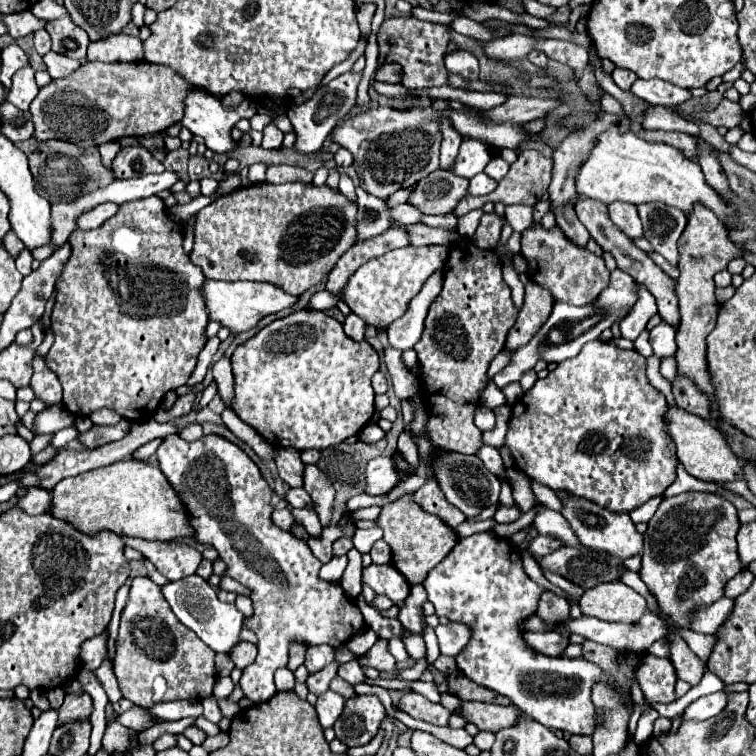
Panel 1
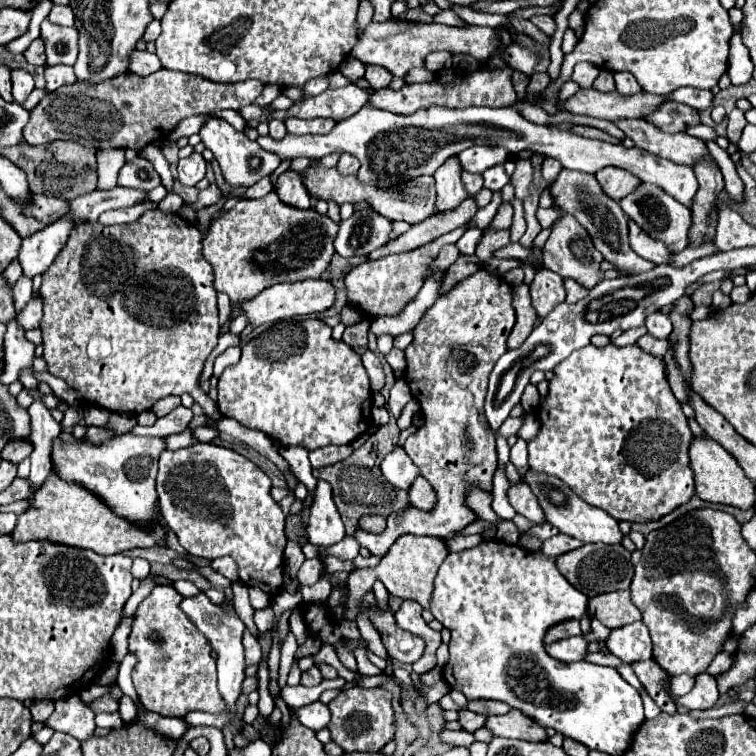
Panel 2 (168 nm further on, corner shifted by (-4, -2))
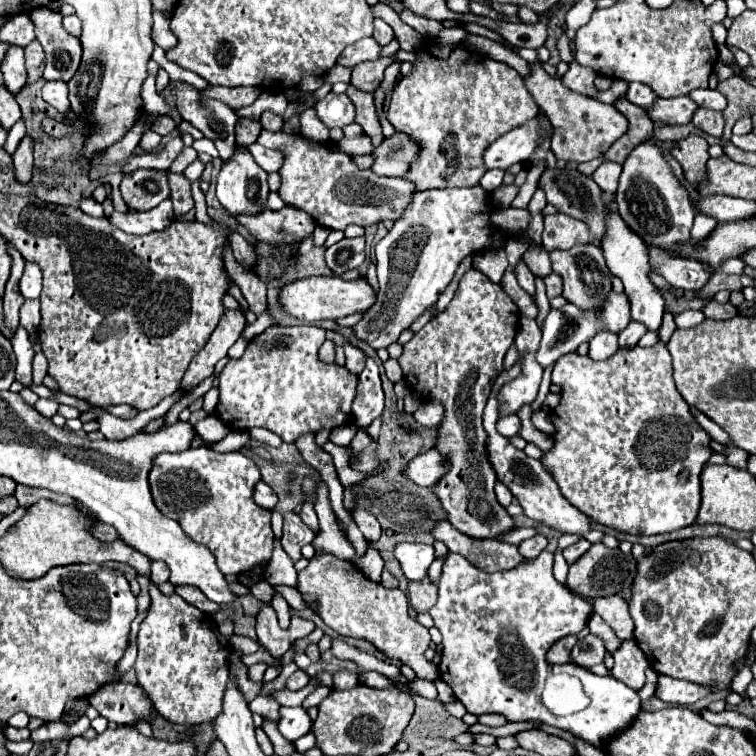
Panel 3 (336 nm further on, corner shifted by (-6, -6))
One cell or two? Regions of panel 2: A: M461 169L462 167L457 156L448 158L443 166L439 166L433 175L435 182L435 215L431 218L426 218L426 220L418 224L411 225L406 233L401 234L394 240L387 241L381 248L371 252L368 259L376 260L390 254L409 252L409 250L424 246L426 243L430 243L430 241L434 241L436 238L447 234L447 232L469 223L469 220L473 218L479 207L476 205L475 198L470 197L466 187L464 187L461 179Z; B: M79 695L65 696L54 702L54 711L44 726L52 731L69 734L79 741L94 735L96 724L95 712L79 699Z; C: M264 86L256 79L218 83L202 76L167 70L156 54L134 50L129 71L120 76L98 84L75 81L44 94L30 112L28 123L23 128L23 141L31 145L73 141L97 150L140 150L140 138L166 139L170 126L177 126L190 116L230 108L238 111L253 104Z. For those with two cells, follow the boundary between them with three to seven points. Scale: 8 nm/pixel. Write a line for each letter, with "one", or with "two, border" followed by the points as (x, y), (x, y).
A: two, border (469, 197), (456, 208), (435, 215)
B: one
C: two, border (163, 67), (144, 76), (128, 71)

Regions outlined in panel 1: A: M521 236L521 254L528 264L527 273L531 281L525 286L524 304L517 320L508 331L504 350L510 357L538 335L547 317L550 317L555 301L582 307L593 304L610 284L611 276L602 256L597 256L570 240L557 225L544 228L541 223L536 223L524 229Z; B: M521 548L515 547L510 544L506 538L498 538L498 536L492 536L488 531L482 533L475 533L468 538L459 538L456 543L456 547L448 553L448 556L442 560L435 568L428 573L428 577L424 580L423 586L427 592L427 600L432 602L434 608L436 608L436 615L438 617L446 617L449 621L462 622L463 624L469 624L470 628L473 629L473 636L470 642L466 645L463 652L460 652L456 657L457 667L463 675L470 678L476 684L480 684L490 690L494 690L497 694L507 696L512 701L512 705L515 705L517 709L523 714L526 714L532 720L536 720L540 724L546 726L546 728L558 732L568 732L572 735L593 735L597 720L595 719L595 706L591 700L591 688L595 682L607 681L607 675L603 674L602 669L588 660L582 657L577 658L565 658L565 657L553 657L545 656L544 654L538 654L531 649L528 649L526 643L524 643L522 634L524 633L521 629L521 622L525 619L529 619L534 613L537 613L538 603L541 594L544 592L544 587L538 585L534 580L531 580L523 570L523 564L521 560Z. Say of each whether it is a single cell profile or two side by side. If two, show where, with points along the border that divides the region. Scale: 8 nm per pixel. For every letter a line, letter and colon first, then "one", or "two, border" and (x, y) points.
A: two, border (531, 281), (544, 287), (555, 300)
B: one

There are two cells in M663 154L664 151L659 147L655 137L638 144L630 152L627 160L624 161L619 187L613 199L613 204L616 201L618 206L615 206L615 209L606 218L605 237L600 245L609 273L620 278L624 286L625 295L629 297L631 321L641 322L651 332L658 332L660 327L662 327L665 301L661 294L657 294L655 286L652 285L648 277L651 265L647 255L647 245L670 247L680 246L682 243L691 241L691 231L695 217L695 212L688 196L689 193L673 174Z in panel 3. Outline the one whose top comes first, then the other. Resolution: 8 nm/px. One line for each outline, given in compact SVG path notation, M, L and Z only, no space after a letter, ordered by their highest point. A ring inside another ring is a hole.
M655 137L638 144L630 152L627 160L624 161L619 187L613 199L613 204L616 201L618 206L615 206L615 210L619 211L620 217L624 219L627 226L631 227L635 234L639 234L647 245L656 247L680 246L682 243L691 241L695 212L691 206L689 193L673 174L663 154L664 151L659 147Z
M612 210L606 218L605 237L601 241L601 253L604 254L605 265L609 273L620 278L624 292L629 297L631 305L631 321L641 322L651 332L658 332L662 327L664 313L664 297L657 294L648 275L651 271L650 260L647 255L647 243L631 227L627 226L617 210Z

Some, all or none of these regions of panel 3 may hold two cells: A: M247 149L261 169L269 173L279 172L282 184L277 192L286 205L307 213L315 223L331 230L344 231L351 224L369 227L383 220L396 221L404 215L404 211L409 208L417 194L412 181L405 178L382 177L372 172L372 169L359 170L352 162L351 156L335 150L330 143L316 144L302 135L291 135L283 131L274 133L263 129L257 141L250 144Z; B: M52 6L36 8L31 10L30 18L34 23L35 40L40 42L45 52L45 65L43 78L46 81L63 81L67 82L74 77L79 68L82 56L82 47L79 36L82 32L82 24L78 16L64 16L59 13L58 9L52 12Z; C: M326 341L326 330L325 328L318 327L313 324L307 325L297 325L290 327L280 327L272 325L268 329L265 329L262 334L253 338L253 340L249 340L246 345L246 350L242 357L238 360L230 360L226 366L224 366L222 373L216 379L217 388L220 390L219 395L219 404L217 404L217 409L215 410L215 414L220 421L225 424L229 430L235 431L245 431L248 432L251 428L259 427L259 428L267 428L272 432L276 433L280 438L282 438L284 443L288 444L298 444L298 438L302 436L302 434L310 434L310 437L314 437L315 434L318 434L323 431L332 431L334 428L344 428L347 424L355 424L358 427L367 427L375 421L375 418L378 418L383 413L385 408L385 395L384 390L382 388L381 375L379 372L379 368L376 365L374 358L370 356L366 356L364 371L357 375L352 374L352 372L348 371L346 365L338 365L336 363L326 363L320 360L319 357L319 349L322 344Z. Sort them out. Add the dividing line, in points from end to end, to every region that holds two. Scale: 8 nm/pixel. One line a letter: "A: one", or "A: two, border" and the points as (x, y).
A: two, border (257, 140), (266, 147), (278, 149), (284, 156), (279, 171)
B: two, border (62, 16), (61, 25), (78, 37)
C: two, border (359, 375), (356, 383), (356, 392), (351, 401), (352, 421)

